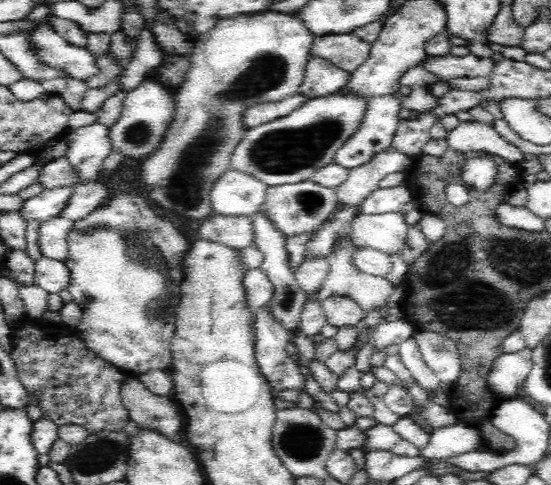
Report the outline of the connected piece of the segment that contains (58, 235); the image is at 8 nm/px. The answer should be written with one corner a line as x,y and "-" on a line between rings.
56,217
43,221
39,231
39,249
44,256
65,260
68,255
68,235
72,233
77,220

